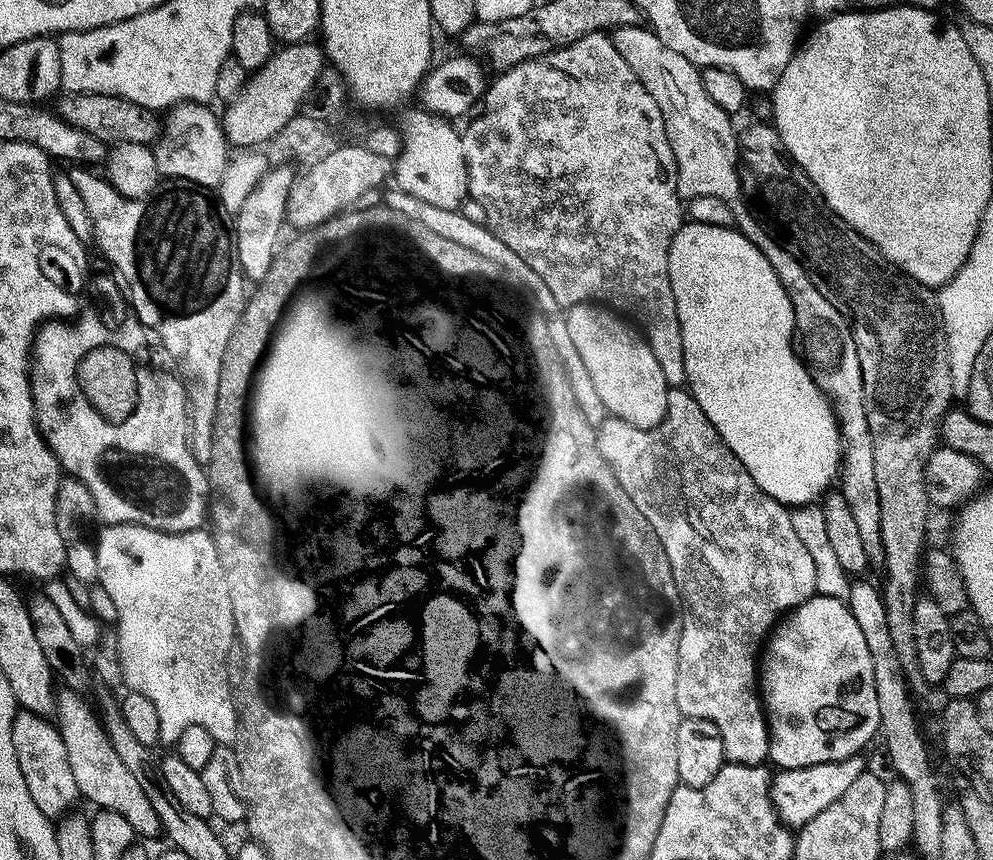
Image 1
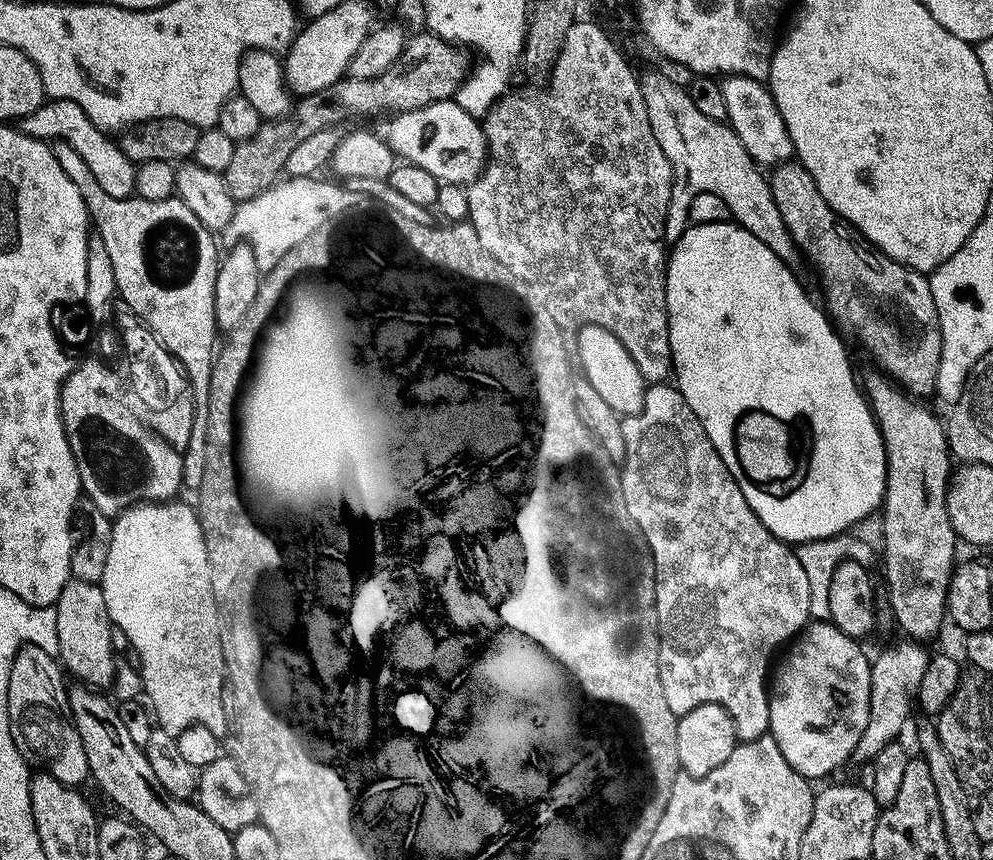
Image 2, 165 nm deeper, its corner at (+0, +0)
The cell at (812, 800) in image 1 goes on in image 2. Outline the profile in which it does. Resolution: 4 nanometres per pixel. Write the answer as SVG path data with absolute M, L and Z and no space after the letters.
M903 642L893 648L884 648L871 661L870 674L870 718L866 722L866 730L862 730L862 738L858 738L858 746L851 754L851 759L875 761L876 755L886 746L897 743L901 739L900 731L908 724L908 715L914 708L914 694L922 682L922 674L928 665L929 649L920 642Z

